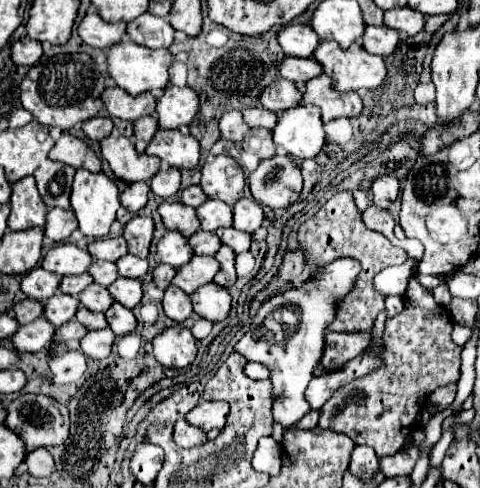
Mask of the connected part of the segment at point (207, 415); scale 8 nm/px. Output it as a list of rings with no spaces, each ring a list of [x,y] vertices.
[[[203,401],[197,407],[193,407],[185,419],[203,431],[211,431],[211,429],[223,429],[223,425],[227,421],[227,413],[229,413],[227,403]]]

